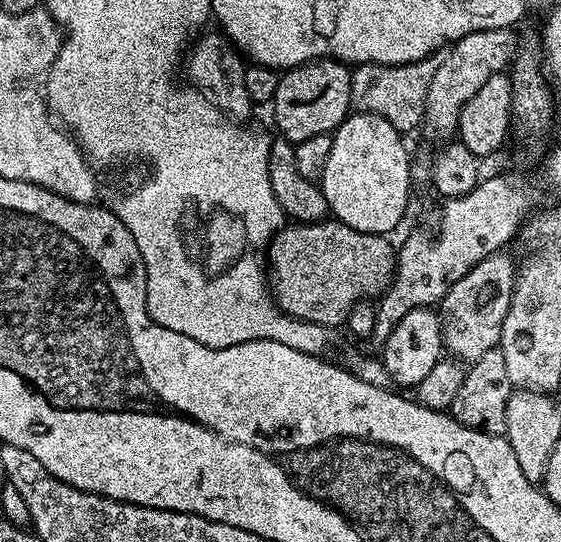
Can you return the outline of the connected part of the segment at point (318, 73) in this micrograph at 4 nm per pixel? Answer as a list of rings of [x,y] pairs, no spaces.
[[[321,58],[314,62],[305,62],[302,66],[292,66],[279,79],[273,109],[275,109],[275,126],[279,129],[276,131],[282,137],[288,138],[290,142],[309,140],[309,136],[331,134],[353,110],[351,104],[351,70],[348,63],[336,62],[334,58]]]

